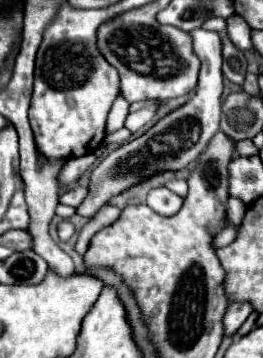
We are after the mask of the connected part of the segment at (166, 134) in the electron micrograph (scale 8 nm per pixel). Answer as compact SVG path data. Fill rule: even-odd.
M203 27L189 31L189 35L193 37L193 51L201 61L197 95L191 101L187 101L183 107L179 107L177 111L163 117L159 123L155 123L147 133L143 133L135 141L129 141L129 143L117 147L91 171L89 195L77 207L79 215L93 217L101 205L107 205L119 193L139 185L141 181L145 181L161 171L179 171L179 169L189 167L207 149L209 141L219 131L221 93L223 93L221 37L217 37L217 33L207 31Z

